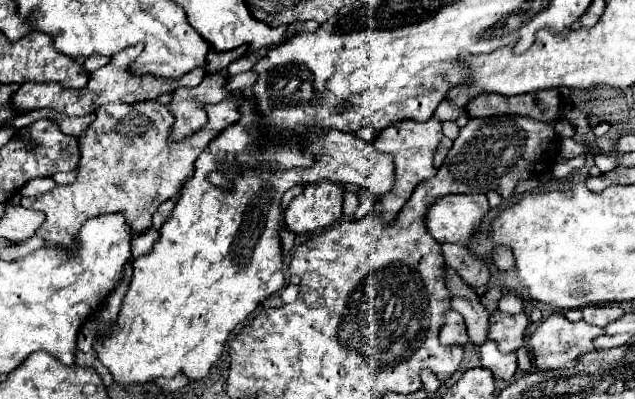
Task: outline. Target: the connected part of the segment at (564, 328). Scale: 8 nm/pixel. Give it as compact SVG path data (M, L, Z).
M552 313L546 321L542 321L538 325L534 335L526 343L528 343L528 347L534 353L534 363L536 363L538 369L542 369L542 371L548 371L548 369L566 369L566 367L574 367L578 363L580 355L594 351L596 347L592 345L592 341L596 337L600 337L602 333L604 333L604 329L588 325L586 321L572 323L564 315Z

